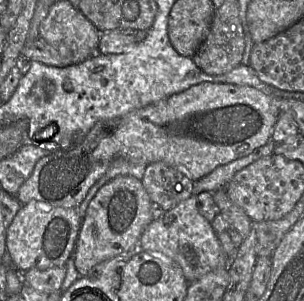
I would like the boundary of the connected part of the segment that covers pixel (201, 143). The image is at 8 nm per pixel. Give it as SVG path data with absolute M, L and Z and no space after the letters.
M202 82L160 101L133 110L112 120L97 122L77 146L42 157L30 177L19 188L16 199L22 204L32 200L53 207L78 208L89 189L106 173L117 158L151 164L164 162L182 171L193 182L216 167L252 153L267 144L281 113L279 99L251 86Z

